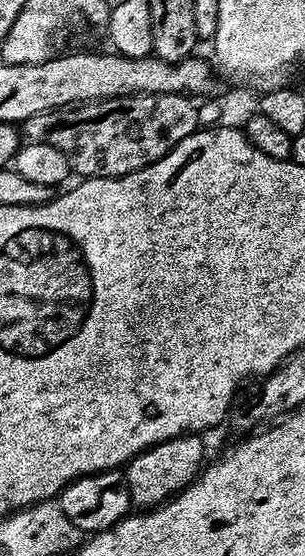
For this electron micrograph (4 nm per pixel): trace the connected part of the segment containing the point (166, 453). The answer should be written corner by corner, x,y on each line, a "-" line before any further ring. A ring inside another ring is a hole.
200,433
180,434
166,442
155,444
150,450
136,454
124,467
125,483
129,489
130,503
138,511
144,512
164,506
170,498
176,498
181,491
191,485
203,469
205,442

